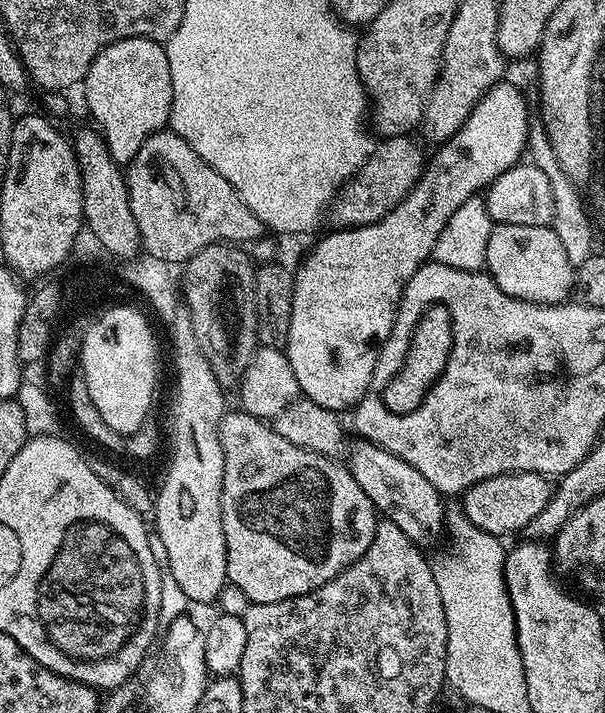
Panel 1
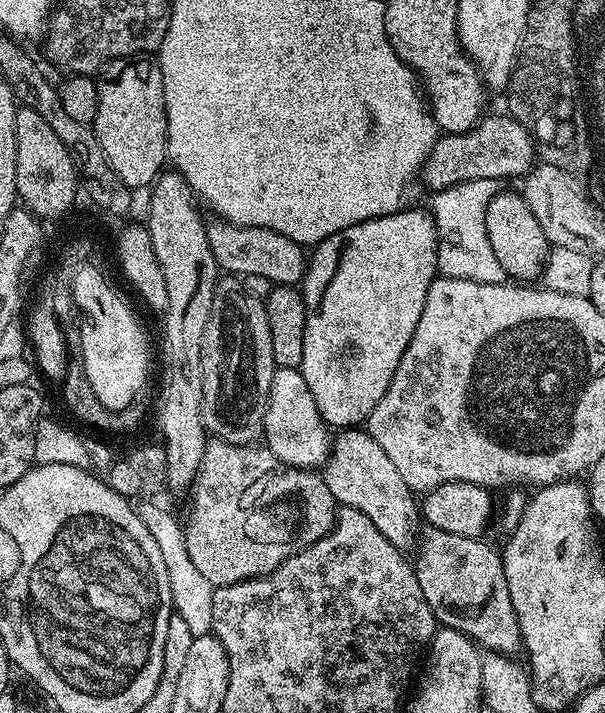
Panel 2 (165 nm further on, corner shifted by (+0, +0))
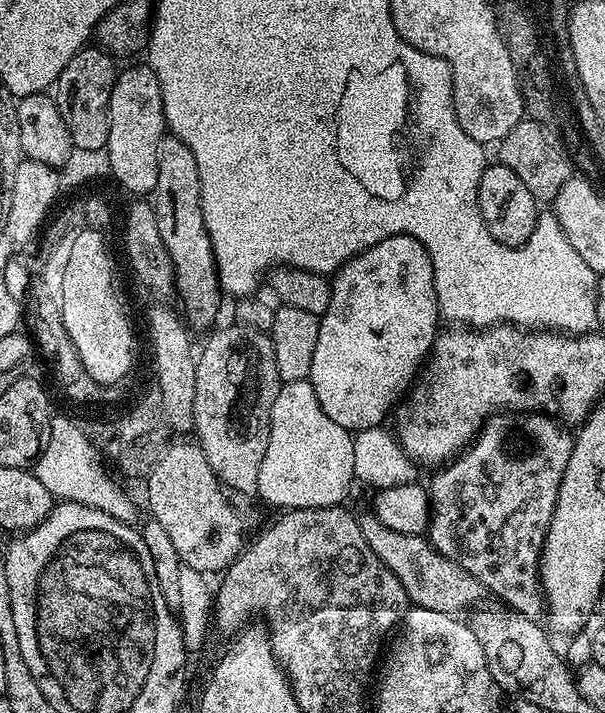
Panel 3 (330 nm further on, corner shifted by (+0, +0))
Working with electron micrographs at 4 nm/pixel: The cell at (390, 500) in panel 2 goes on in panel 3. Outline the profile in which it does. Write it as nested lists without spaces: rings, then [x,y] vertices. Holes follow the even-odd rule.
[[[367,514],[359,517],[360,529],[374,554],[382,558],[382,562],[402,582],[409,601],[415,607],[426,610],[438,610],[453,614],[464,614],[467,608],[475,609],[483,596],[486,596],[485,588],[480,585],[478,578],[471,576],[462,566],[455,564],[450,558],[446,558],[439,550],[433,548],[424,536],[403,536],[377,520],[375,515]]]

